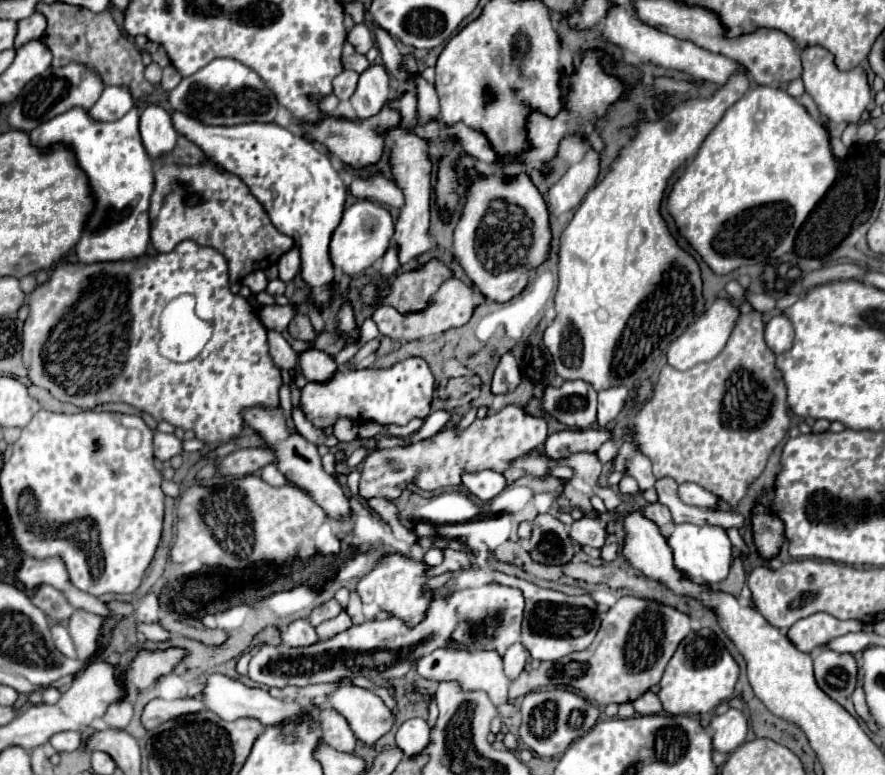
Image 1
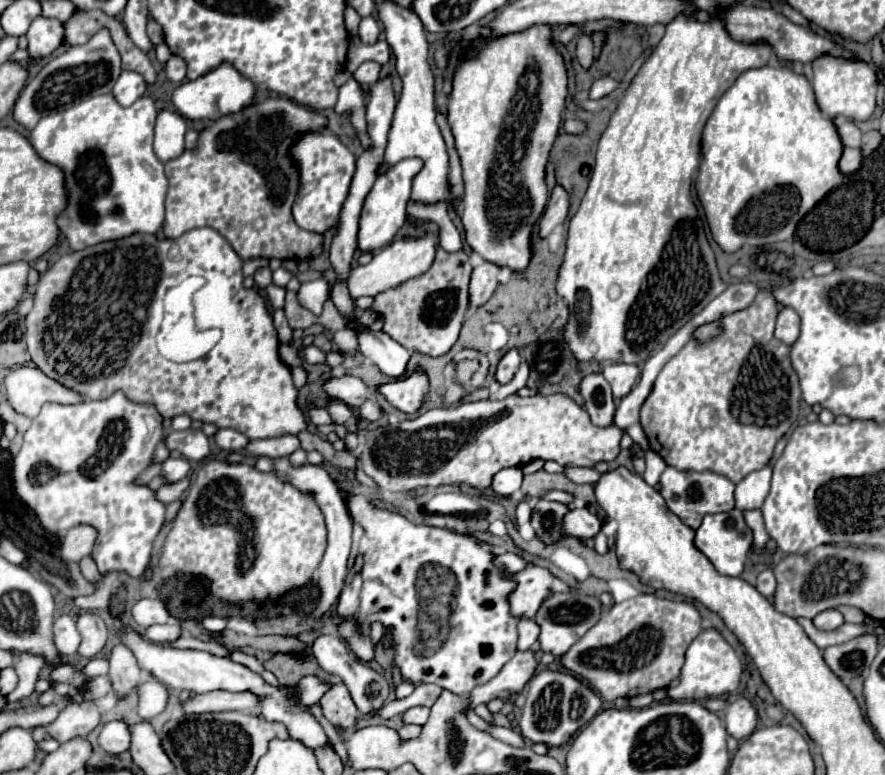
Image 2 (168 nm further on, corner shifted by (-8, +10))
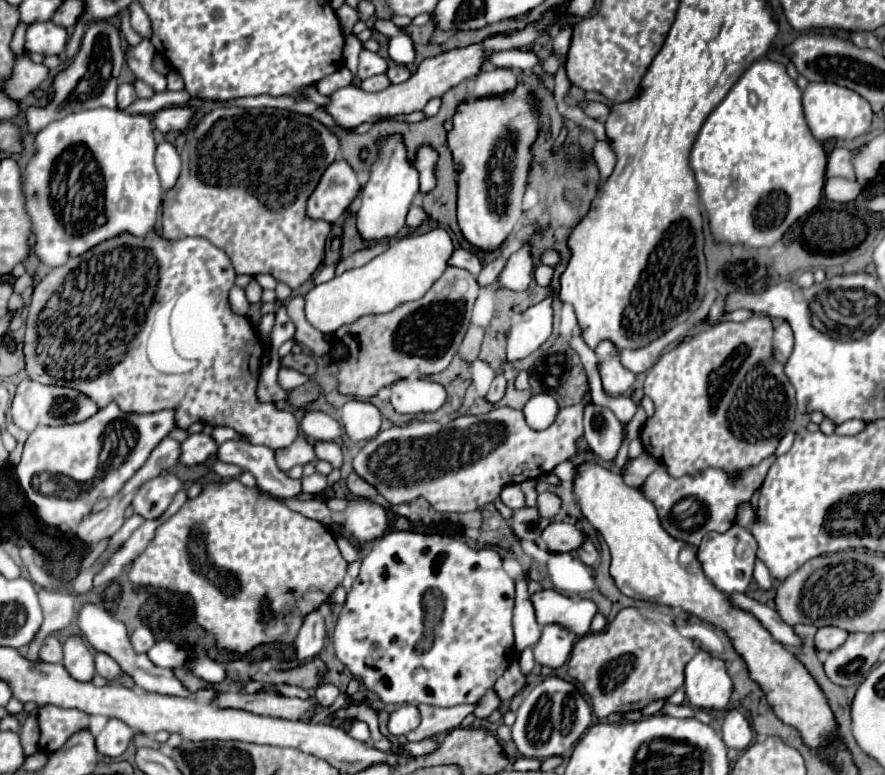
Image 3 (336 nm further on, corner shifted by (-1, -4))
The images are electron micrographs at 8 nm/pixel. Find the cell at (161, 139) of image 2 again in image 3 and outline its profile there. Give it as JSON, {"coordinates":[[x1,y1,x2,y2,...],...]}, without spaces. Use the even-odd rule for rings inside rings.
{"coordinates":[[163,141,157,147,155,165,157,165,159,177,161,177,161,187,165,191,169,191,177,183,177,177,179,177,179,171,181,171,181,159,179,159,179,153,177,153,173,143]]}

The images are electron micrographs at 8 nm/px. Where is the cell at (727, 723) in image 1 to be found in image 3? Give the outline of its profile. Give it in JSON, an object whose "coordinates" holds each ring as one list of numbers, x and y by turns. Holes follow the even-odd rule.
{"coordinates":[[729,711,725,715,725,721,723,721,723,741,727,747,733,747,733,749,747,749,751,739,753,739,753,729,749,725,749,721,737,711]]}

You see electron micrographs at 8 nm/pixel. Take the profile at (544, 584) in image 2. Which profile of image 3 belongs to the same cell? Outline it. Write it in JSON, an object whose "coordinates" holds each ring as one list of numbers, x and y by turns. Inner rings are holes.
{"coordinates":[[539,591,531,595,537,623,549,625,555,623,577,637,589,633,589,625,597,615,597,605,591,599,567,597,559,591]]}

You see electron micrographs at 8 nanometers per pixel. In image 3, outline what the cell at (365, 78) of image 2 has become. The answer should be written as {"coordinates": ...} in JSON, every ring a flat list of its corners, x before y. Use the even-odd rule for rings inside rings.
{"coordinates":[[375,75,375,77,371,77,371,79,361,81,361,89,365,89,365,91,383,91,383,89,387,89,389,85,391,85,391,81,389,81,387,75]]}

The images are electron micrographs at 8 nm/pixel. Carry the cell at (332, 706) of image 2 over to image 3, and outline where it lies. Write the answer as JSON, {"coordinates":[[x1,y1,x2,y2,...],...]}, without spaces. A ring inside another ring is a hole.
{"coordinates":[[329,683,319,685,315,691,315,697,317,697,319,705,323,705,323,707,329,707,337,699,337,695,339,695,339,689,335,685,329,685]]}

